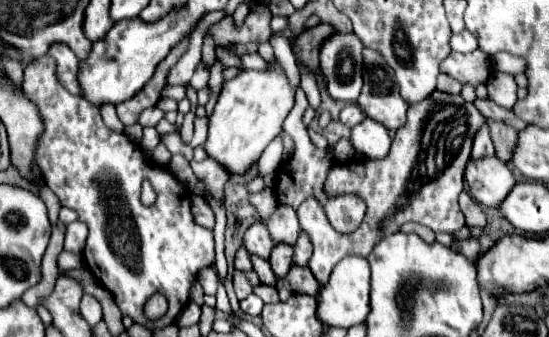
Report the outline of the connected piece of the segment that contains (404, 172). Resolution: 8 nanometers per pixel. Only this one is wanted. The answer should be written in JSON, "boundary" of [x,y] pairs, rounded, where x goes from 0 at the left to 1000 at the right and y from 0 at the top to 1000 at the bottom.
{"boundary":[[[791,273],[783,297],[769,297],[769,309],[750,309],[743,320],[743,362],[725,380],[714,439],[699,475],[641,475],[634,487],[612,487],[594,534],[594,564],[601,576],[648,576],[667,593],[667,641],[652,682],[641,694],[616,694],[594,653],[594,635],[587,629],[587,611],[576,593],[557,593],[543,617],[546,677],[565,700],[565,718],[572,730],[572,754],[561,777],[561,795],[568,801],[572,825],[583,843],[594,843],[605,795],[627,766],[627,760],[656,760],[670,766],[678,736],[699,706],[729,682],[740,659],[761,659],[769,671],[780,671],[787,688],[831,688],[845,671],[842,623],[834,617],[834,582],[845,558],[845,493],[856,469],[856,427],[863,415],[863,392],[878,374],[882,344],[871,332],[863,309],[845,303],[842,285],[820,285],[809,273]]]}

